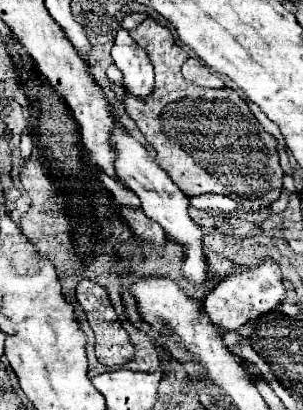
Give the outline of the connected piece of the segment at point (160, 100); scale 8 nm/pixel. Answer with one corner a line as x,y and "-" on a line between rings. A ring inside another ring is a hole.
152,18
130,30
130,36
146,48
154,64
156,84
148,98
124,92
124,106
146,140
156,148
158,166
168,172
186,196
210,192
214,188
210,180
222,180
222,188
230,188
230,180
238,172
238,180
254,180
250,184
250,196
258,192
258,200
268,208
282,190
284,172
278,162
278,142
260,126
246,100
232,88
214,90
186,82
180,66
188,58
188,52
174,42
170,28
156,24
-
262,180
266,180
266,188
262,188

